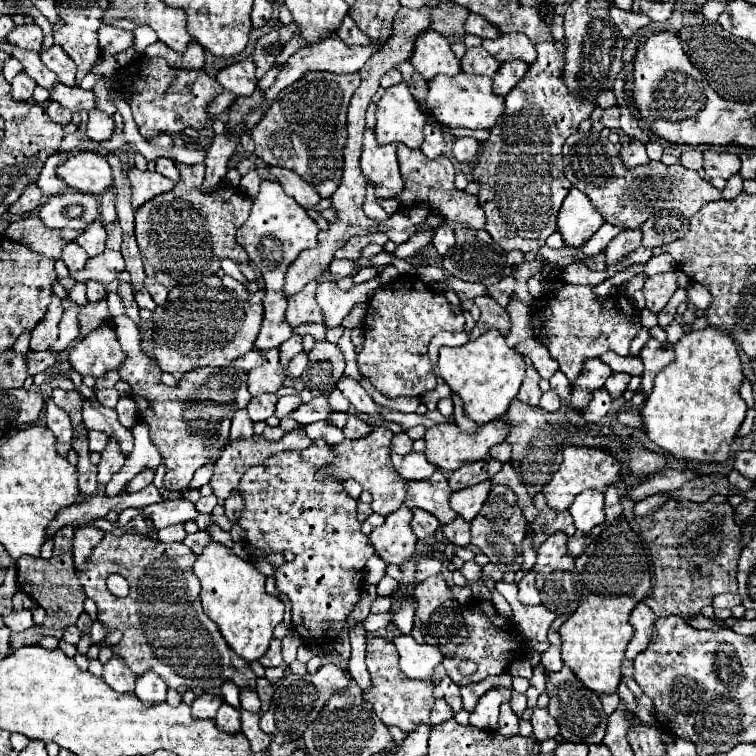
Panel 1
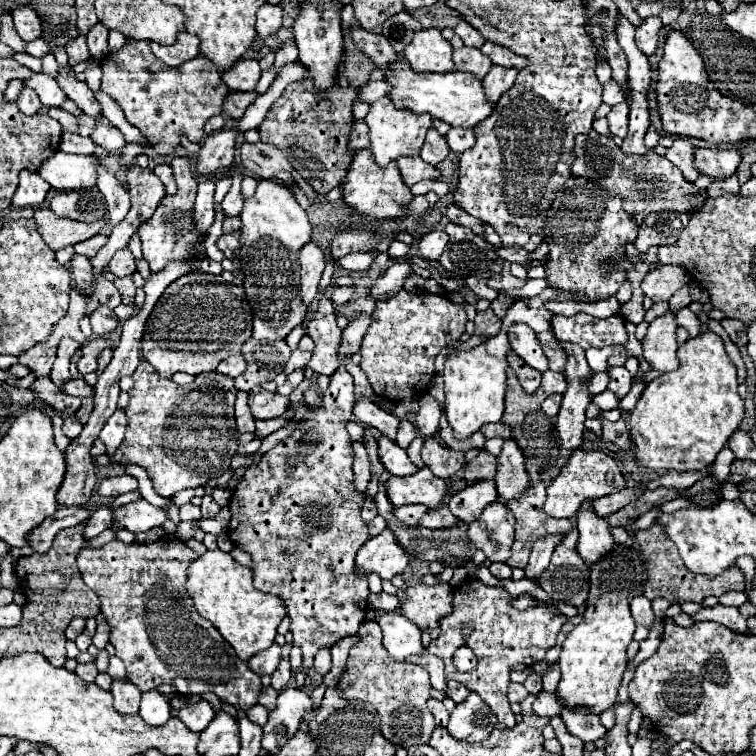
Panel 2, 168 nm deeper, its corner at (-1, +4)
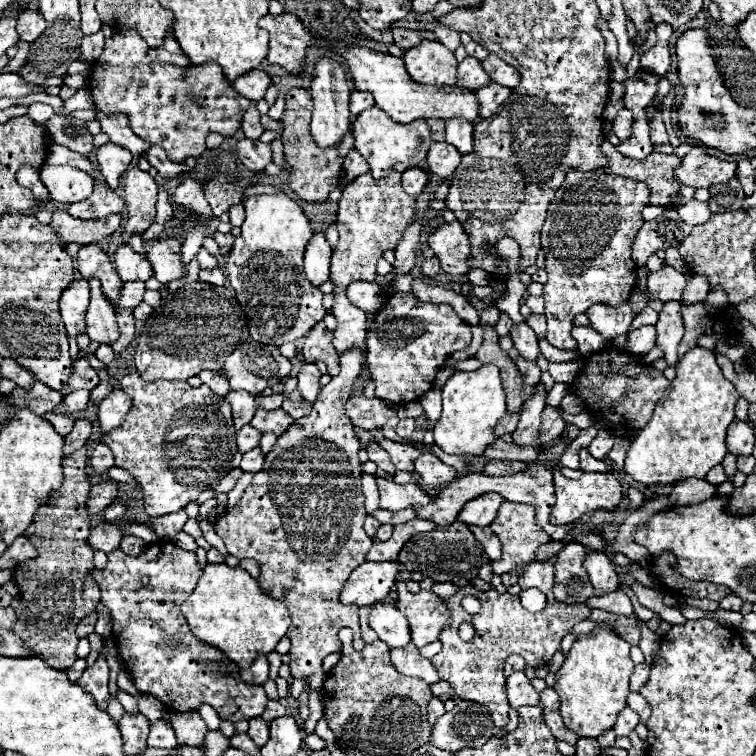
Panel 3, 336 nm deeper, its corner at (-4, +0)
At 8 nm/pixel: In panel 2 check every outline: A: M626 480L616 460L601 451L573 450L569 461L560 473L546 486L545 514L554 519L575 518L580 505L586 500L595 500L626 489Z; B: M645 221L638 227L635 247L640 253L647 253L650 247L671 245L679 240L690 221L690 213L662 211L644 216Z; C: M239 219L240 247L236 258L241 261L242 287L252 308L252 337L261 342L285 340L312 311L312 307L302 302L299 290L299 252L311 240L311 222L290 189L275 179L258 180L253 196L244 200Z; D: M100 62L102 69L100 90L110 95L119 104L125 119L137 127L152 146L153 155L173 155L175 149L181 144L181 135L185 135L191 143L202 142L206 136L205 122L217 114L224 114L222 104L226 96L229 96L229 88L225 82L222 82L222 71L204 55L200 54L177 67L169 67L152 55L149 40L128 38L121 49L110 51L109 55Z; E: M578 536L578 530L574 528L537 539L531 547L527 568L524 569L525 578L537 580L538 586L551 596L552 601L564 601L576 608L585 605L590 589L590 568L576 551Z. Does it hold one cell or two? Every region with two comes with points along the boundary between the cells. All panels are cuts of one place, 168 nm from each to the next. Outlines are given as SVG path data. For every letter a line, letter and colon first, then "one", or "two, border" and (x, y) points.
A: one
B: one
C: one
D: one
E: two, border (566, 532), (556, 545), (548, 564), (537, 579)

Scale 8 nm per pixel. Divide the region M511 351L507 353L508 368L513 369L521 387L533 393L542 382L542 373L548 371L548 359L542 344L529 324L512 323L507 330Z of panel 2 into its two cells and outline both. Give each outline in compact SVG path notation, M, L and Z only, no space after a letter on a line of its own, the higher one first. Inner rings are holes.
M512 323L507 330L507 338L511 350L517 353L529 367L537 369L541 374L548 371L548 359L543 353L542 344L529 324Z
M512 350L507 353L506 359L508 368L513 369L515 374L517 374L521 387L523 387L527 393L535 392L542 382L542 374L540 371L529 367L529 365Z

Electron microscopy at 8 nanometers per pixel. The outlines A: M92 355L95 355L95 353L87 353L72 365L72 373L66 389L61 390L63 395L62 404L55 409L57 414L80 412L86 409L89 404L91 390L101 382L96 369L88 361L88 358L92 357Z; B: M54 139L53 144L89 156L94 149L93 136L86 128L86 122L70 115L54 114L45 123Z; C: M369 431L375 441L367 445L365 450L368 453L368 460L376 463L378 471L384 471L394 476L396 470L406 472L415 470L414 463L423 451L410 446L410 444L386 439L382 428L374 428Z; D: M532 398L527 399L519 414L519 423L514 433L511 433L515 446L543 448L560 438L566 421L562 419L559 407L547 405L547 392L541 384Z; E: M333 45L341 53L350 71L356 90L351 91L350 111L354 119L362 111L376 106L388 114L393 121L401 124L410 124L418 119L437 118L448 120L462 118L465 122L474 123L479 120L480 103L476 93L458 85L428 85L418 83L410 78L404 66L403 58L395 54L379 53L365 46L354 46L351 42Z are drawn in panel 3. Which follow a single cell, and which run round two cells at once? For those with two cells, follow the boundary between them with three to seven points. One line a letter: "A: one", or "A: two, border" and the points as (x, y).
A: two, border (90, 390), (88, 388), (80, 388), (72, 390), (63, 396)
B: one
C: two, border (375, 439), (387, 452), (397, 469)
D: two, border (546, 404), (540, 413), (539, 426), (539, 439), (544, 446)
E: two, border (356, 90), (369, 92), (375, 105)

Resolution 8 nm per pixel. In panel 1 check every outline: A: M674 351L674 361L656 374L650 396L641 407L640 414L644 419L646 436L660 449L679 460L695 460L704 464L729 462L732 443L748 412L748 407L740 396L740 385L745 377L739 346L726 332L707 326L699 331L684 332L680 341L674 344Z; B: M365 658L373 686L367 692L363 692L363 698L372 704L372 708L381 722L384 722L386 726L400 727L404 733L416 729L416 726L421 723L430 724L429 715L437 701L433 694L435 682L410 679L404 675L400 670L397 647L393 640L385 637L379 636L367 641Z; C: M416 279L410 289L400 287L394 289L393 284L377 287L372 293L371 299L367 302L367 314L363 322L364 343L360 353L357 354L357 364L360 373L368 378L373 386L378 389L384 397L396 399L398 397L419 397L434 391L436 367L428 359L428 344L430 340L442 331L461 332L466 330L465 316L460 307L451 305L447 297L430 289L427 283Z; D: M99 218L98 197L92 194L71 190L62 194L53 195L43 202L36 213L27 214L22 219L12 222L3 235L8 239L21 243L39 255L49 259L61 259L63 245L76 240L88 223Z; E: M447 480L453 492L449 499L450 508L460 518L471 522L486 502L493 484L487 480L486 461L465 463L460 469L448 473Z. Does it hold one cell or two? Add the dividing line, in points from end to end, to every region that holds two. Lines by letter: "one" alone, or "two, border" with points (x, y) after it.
A: one
B: one
C: one
D: two, border (37, 212), (39, 218), (50, 228), (74, 229), (80, 232)
E: two, border (486, 480), (484, 479), (453, 492)

